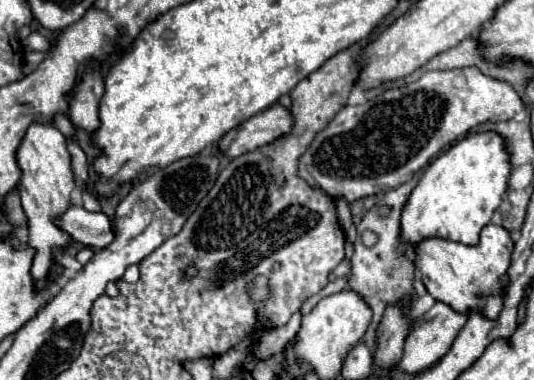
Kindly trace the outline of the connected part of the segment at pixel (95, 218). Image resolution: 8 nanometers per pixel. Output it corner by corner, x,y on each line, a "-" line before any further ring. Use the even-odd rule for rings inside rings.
70,206
64,214
54,218
54,224
70,234
72,240
88,248
106,248
114,240
114,230
106,214
88,212
82,206

